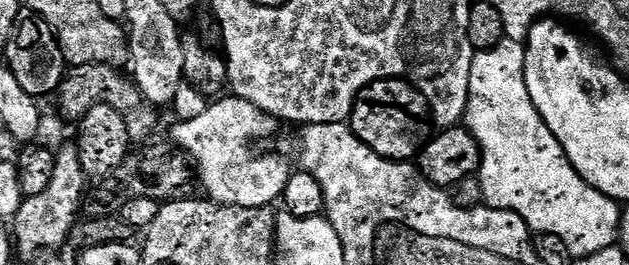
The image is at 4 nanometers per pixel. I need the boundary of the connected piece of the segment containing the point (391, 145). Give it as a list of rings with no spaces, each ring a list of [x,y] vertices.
[[[377,80],[362,88],[354,101],[348,126],[385,160],[410,162],[426,147],[432,135],[430,104],[426,95],[408,80]]]

